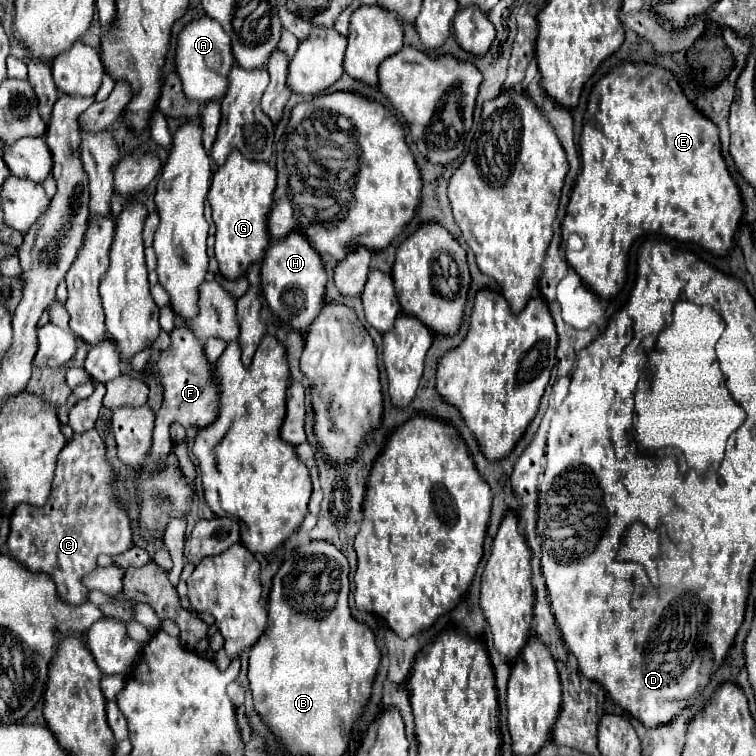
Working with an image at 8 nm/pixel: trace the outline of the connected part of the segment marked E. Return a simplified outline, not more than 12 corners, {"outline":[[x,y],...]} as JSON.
{"outline":[[670,70],[594,84],[562,234],[600,298],[648,232],[728,254],[742,198]]}

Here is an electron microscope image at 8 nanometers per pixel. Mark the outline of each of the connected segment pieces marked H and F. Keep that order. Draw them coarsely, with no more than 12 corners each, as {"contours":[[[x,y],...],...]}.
{"contours":[[[300,232],[260,264],[270,310],[306,332],[324,304],[320,254]],[[186,326],[142,376],[162,386],[160,426],[216,418],[212,364]]]}

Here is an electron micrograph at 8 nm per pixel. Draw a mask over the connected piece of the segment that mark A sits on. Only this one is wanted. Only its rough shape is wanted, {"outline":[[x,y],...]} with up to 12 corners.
{"outline":[[210,18],[178,34],[176,72],[190,100],[222,98],[234,66]]}

